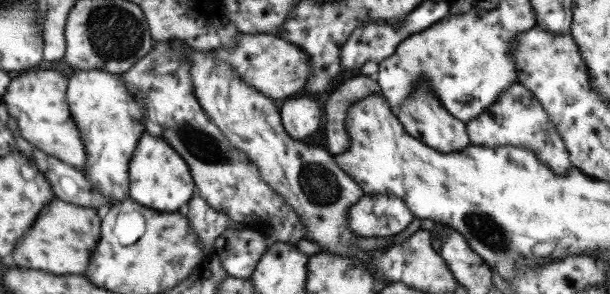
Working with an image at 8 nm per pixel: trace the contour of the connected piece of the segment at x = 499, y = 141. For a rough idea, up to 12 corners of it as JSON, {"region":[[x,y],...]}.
{"region":[[509,84],[464,124],[471,145],[532,149],[554,175],[571,165],[537,98]]}

